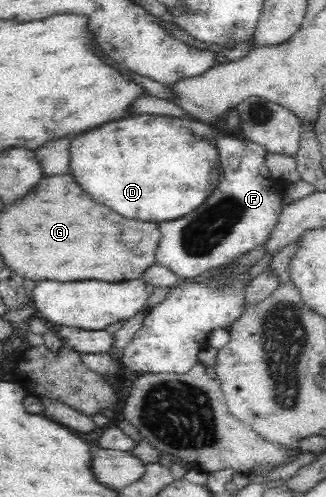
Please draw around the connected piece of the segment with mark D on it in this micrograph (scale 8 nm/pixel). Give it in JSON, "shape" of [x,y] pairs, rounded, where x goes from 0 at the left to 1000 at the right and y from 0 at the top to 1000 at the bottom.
{"shape":[[[399,231],[227,276],[215,350],[301,408],[408,441],[488,453],[632,408],[675,366],[663,254],[571,235]]]}

